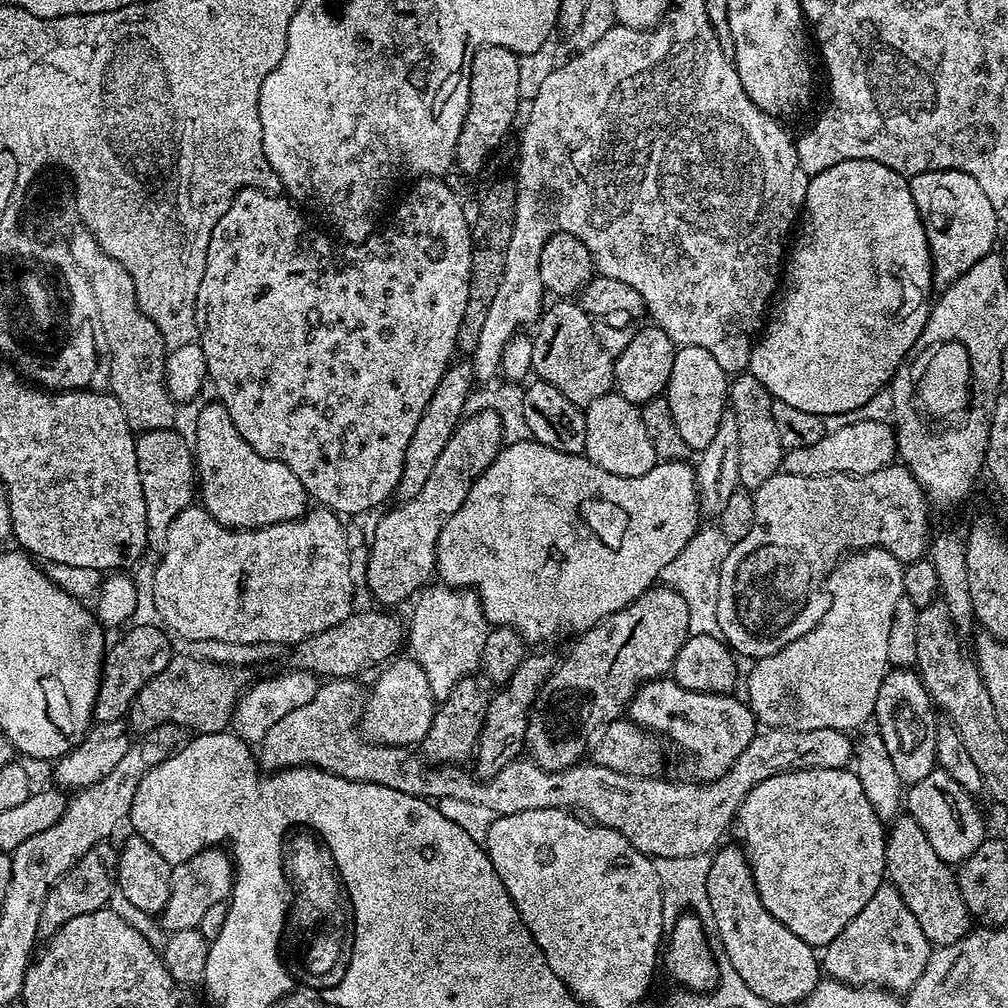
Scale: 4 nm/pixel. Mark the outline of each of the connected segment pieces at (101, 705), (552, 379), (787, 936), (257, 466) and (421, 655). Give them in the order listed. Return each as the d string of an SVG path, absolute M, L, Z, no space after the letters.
M133 623L129 628L129 632L113 648L111 645L107 649L104 657L100 669L100 685L92 711L92 719L97 724L124 720L142 686L146 686L155 676L162 674L162 670L166 670L166 666L172 661L174 644L169 633L160 624Z
M560 298L543 309L536 333L532 336L532 368L541 380L562 390L570 402L587 406L594 398L602 398L613 391L616 375L612 369L614 357L602 350L602 342L594 334L593 317L583 312L579 303Z
M735 843L727 844L715 849L706 882L707 911L712 912L712 924L716 927L717 938L720 939L719 947L730 958L730 966L734 966L738 978L742 978L742 982L746 982L746 986L750 986L750 990L754 990L754 994L758 994L758 998L762 998L765 1005L799 1005L820 985L822 979L822 965L817 949L802 942L798 934L786 930L786 926L782 926L782 922L778 922L778 918L774 918L774 914L770 914L766 906L762 906L762 898L758 898L758 886L752 877L748 860L744 857L743 848Z
M211 402L197 411L197 440L194 447L194 459L198 473L198 496L202 507L207 510L219 524L226 528L265 528L278 522L296 520L310 508L308 491L298 482L297 476L290 471L290 466L282 466L282 462L262 458L242 434L230 422L230 414L219 402Z
M429 585L417 595L406 630L406 646L411 650L411 659L416 660L425 671L432 696L442 702L458 681L477 671L490 625L480 597L473 589L437 585Z

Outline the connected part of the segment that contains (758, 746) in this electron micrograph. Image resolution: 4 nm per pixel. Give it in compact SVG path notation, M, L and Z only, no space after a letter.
M352 678L325 679L306 706L298 706L294 714L286 714L286 718L270 726L266 738L258 742L261 769L271 774L281 772L283 768L311 766L347 780L386 786L390 790L402 790L402 794L431 798L436 802L462 799L478 803L488 806L496 816L562 808L565 812L583 814L591 823L622 834L626 842L649 858L686 858L703 852L711 853L725 839L724 831L733 827L736 812L751 788L783 772L843 768L854 756L854 740L848 732L833 728L790 730L765 727L757 731L750 746L738 754L738 762L734 762L722 778L707 782L675 784L665 778L622 774L595 762L581 762L572 768L551 772L542 770L542 766L527 758L512 760L502 766L498 774L487 777L485 782L471 771L463 772L463 767L429 766L419 755L411 756L408 748L373 744L363 739L360 713L366 692L356 683Z

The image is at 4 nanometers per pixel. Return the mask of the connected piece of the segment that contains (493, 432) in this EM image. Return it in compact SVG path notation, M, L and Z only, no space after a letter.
M485 408L476 412L478 413L465 417L459 427L453 429L450 441L443 447L422 490L414 498L401 501L398 507L386 513L374 530L373 540L369 545L367 582L372 597L380 604L384 603L381 605L392 606L388 604L396 604L410 595L413 597L430 580L428 578L435 573L437 538L441 534L445 520L452 517L461 508L473 482L489 468L490 462L504 446L504 428L498 414Z

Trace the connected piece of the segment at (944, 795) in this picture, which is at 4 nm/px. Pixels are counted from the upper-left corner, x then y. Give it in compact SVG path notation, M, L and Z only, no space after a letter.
M937 767L906 792L907 815L912 816L918 826L922 826L927 841L942 862L951 866L959 866L966 858L970 858L970 854L974 854L974 850L978 850L986 838L984 816L975 802L972 794Z

